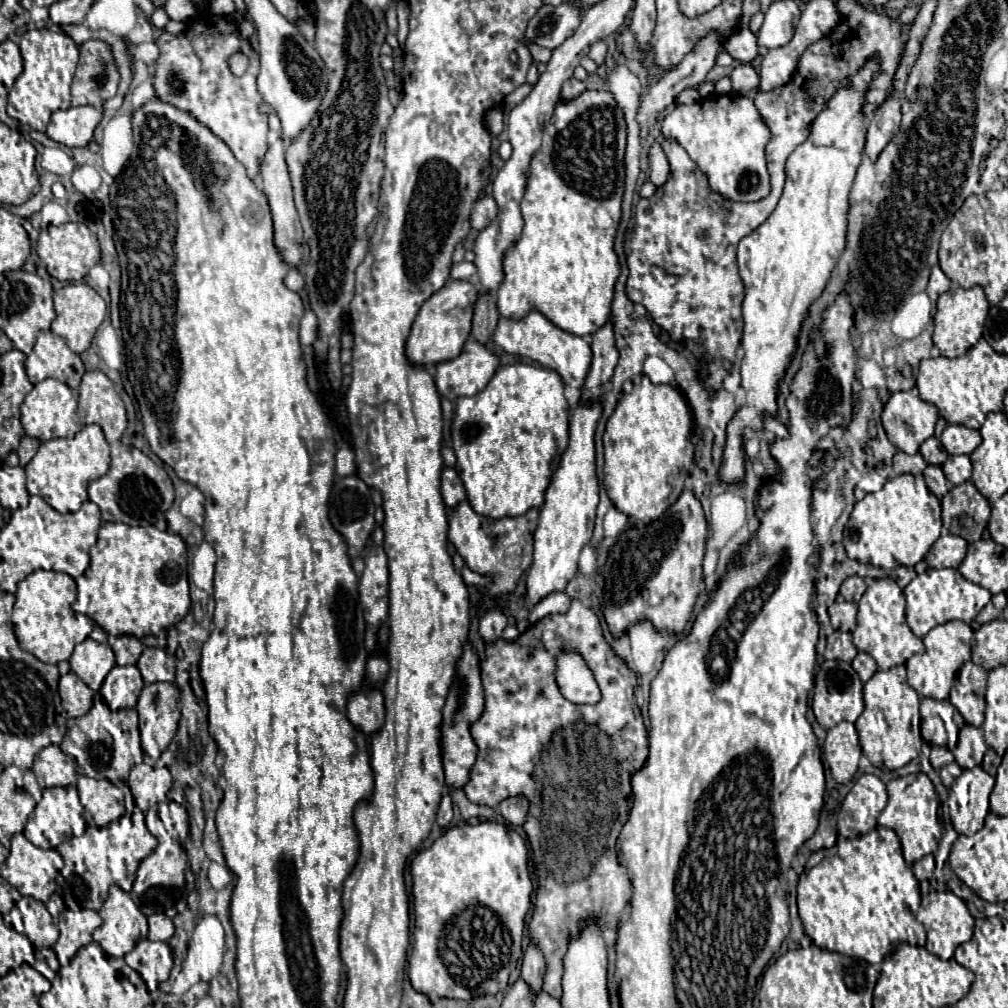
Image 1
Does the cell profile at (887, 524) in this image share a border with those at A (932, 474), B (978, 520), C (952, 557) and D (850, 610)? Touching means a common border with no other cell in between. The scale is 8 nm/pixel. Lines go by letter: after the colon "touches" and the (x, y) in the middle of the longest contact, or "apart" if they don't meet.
A: touches (929, 489)
B: touches (941, 512)
C: touches (930, 546)
D: apart

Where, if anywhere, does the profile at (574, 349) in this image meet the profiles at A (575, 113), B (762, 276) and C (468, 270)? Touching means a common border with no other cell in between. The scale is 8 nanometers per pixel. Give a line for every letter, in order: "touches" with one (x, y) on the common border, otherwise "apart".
A: touches (547, 318)
B: apart
C: apart

